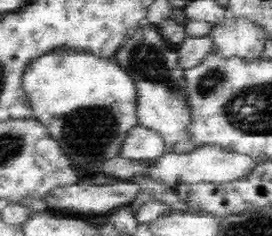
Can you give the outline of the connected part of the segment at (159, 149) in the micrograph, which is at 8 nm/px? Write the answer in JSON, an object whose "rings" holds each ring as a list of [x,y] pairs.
{"rings":[[[141,124],[124,140],[121,156],[132,162],[150,161],[160,159],[166,152],[163,135]]]}

